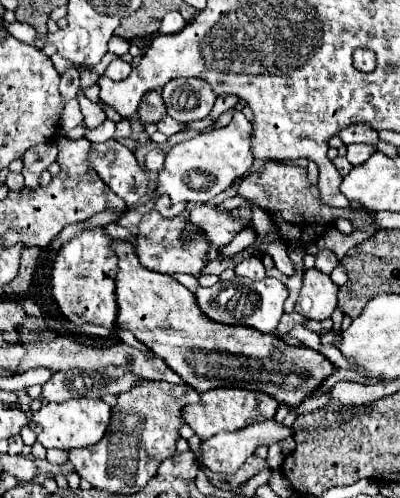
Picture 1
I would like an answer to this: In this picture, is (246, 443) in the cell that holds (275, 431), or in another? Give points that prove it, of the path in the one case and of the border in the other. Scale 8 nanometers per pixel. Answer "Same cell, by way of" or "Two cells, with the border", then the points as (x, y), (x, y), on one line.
Same cell, by way of (258, 432)

